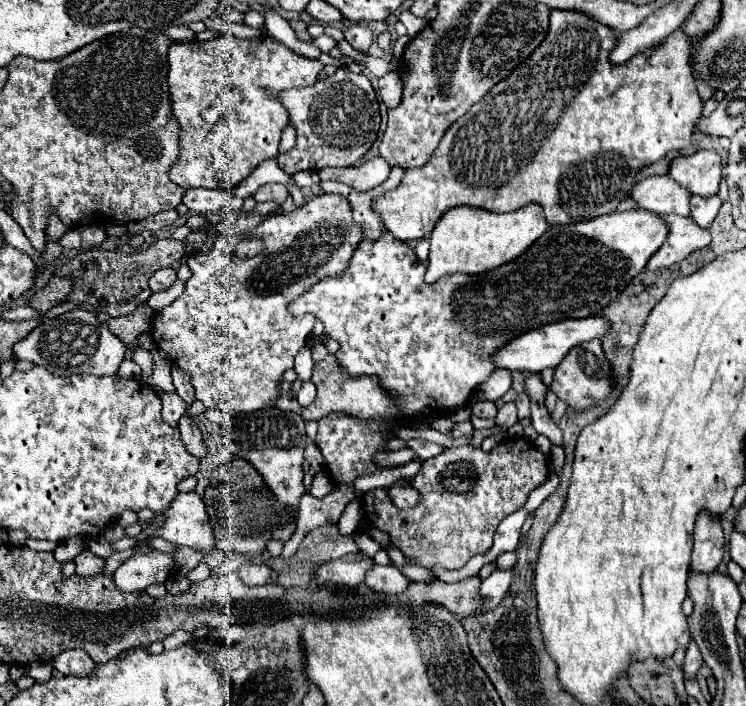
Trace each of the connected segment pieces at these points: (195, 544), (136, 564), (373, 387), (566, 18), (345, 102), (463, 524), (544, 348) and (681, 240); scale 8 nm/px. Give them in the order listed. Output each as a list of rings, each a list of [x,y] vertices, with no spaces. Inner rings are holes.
[[[178,492],[162,516],[164,522],[160,526],[152,524],[142,530],[146,538],[160,536],[176,546],[190,546],[202,552],[214,550],[206,506],[196,492]]]
[[[158,550],[136,552],[120,564],[120,568],[112,574],[112,580],[122,584],[122,590],[126,592],[144,592],[150,584],[164,584],[174,568],[170,554],[162,554]]]
[[[328,354],[320,362],[316,362],[311,380],[314,381],[316,390],[318,390],[318,396],[312,402],[312,406],[302,410],[302,418],[306,422],[308,420],[320,420],[330,412],[342,412],[342,414],[348,414],[348,416],[364,420],[364,422],[394,418],[400,412],[398,400],[388,390],[384,390],[384,386],[380,386],[378,376],[358,376],[358,378],[354,378],[340,368],[334,354]]]
[[[552,10],[550,30],[548,30],[546,40],[540,44],[540,48],[524,64],[520,64],[504,82],[498,82],[488,92],[488,96],[484,96],[480,102],[476,102],[476,106],[472,106],[472,110],[468,114],[458,118],[448,128],[440,146],[436,148],[436,154],[422,168],[406,170],[406,174],[396,190],[386,192],[378,200],[374,200],[374,210],[384,218],[388,232],[394,234],[398,240],[426,238],[434,230],[436,222],[444,216],[444,212],[448,212],[450,208],[456,208],[456,206],[474,206],[474,208],[482,208],[482,210],[490,210],[490,212],[514,212],[518,208],[528,206],[530,202],[536,202],[544,208],[548,224],[586,222],[586,220],[614,212],[618,202],[632,190],[634,176],[638,174],[638,170],[658,162],[668,150],[688,146],[692,140],[692,132],[696,128],[696,122],[702,116],[702,100],[696,92],[696,80],[692,74],[692,66],[690,66],[692,46],[690,46],[688,36],[684,36],[682,30],[672,32],[670,38],[666,38],[658,48],[646,50],[644,54],[636,54],[632,60],[628,60],[620,66],[612,66],[608,62],[608,54],[614,46],[614,40],[616,40],[614,32],[608,30],[608,26],[600,26],[600,22],[592,22],[592,18],[584,18],[584,14],[572,14],[568,10]]]
[[[340,66],[332,76],[326,76],[312,86],[284,90],[278,98],[290,112],[296,130],[296,146],[276,158],[278,166],[288,176],[324,166],[354,166],[376,140],[380,126],[376,92],[364,74],[354,74],[346,66]]]
[[[516,438],[494,446],[490,452],[484,452],[482,448],[446,448],[442,454],[422,462],[420,472],[410,480],[410,486],[414,490],[420,490],[420,502],[414,508],[396,508],[388,496],[388,488],[376,488],[366,492],[362,496],[362,504],[368,520],[390,534],[392,544],[400,548],[410,564],[424,568],[442,564],[448,570],[456,570],[462,568],[472,556],[486,554],[492,548],[492,538],[498,524],[508,514],[520,510],[526,504],[528,494],[542,482],[546,482],[546,478],[548,456],[542,454],[532,442]],[[372,510],[378,514],[378,518],[372,518]]]
[[[602,316],[568,318],[568,320],[560,320],[560,322],[550,322],[550,324],[532,328],[516,338],[512,338],[500,350],[496,350],[490,356],[490,360],[496,368],[520,370],[520,372],[542,372],[544,368],[556,368],[572,346],[578,346],[580,342],[588,342],[592,338],[602,338],[602,334],[606,334],[606,332],[608,332],[608,322]]]
[[[672,214],[666,216],[666,222],[670,226],[668,238],[664,246],[648,260],[648,270],[660,270],[682,262],[688,254],[706,248],[712,242],[710,232],[706,228],[700,228],[690,216]]]

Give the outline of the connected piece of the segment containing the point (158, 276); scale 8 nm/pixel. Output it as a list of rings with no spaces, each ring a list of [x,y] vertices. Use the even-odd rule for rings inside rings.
[[[162,268],[162,270],[152,274],[152,278],[150,278],[150,290],[152,292],[166,290],[166,288],[172,286],[174,280],[176,280],[176,270],[174,268]]]

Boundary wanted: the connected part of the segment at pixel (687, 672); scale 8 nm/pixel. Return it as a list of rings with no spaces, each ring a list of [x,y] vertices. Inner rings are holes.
[[[690,642],[686,648],[686,658],[684,658],[684,676],[694,678],[702,666],[702,654],[696,646],[696,642]]]

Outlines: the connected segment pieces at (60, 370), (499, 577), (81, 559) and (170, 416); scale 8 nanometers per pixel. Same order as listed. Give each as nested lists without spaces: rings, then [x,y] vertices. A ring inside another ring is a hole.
[[[70,310],[56,318],[44,316],[40,324],[14,346],[14,354],[20,360],[30,360],[56,376],[72,374],[94,374],[106,376],[116,374],[120,362],[124,360],[126,346],[114,336],[106,324],[98,322],[96,314],[88,310]]]
[[[496,568],[488,578],[482,580],[482,596],[484,596],[484,610],[496,608],[502,598],[508,594],[512,582],[512,570],[500,570]]]
[[[84,550],[82,554],[76,556],[74,564],[76,564],[76,574],[78,576],[96,576],[104,570],[106,560],[100,558],[100,556],[94,556],[90,550]]]
[[[162,392],[160,400],[162,400],[162,418],[164,418],[164,422],[176,426],[180,416],[186,412],[186,402],[180,400],[180,396],[176,392]]]

